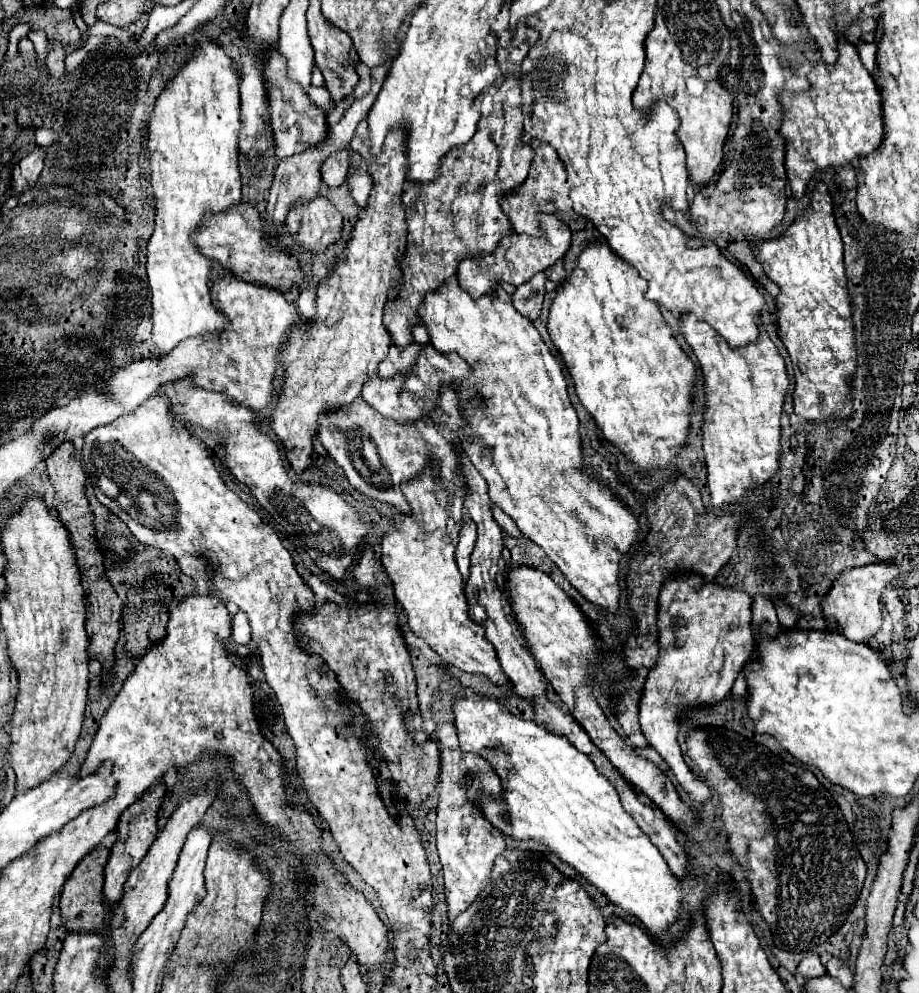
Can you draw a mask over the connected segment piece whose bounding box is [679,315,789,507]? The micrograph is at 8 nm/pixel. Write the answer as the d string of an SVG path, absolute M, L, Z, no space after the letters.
M693 315L681 317L679 323L703 375L703 395L707 401L701 427L703 451L709 473L707 481L711 501L715 507L719 507L727 501L739 499L745 489L763 485L777 473L781 455L779 421L789 377L785 371L785 361L763 325L757 343L733 349L713 327L705 325Z

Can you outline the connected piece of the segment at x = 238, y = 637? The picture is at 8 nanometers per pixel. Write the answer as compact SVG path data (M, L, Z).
M239 611L232 620L232 639L241 645L246 645L251 640L251 627L244 612Z

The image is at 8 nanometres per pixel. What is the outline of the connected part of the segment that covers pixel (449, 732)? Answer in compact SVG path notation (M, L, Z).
M451 723L439 725L439 729L435 731L435 741L455 743L455 741L457 741L457 729L453 729L453 727L455 727L455 725L451 725Z

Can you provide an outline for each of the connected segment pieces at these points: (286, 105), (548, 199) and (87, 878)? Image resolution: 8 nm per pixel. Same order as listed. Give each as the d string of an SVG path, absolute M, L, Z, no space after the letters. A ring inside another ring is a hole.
M277 47L273 49L273 53L269 53L269 65L265 65L265 77L269 77L269 121L275 143L273 155L277 159L283 159L301 153L303 147L307 149L309 145L323 143L329 135L325 113L311 103L309 95L305 93L305 89L297 85L297 81L289 81L289 77L285 77L285 57L277 53ZM301 141L305 143L301 145Z
M525 139L531 149L533 149L533 161L531 161L531 169L529 169L529 177L525 179L525 183L521 185L521 189L517 189L517 193L509 193L509 197L501 199L501 209L505 209L513 229L517 233L527 233L527 235L539 235L539 213L555 213L559 211L559 207L567 207L565 215L573 217L575 213L569 209L569 197L567 197L567 189L565 179L565 167L561 165L561 159L557 157L555 149L545 143L545 141L537 141L537 139Z
M95 849L75 867L61 893L61 923L69 933L91 933L105 925L105 907L103 907L103 869L109 859L109 849Z

